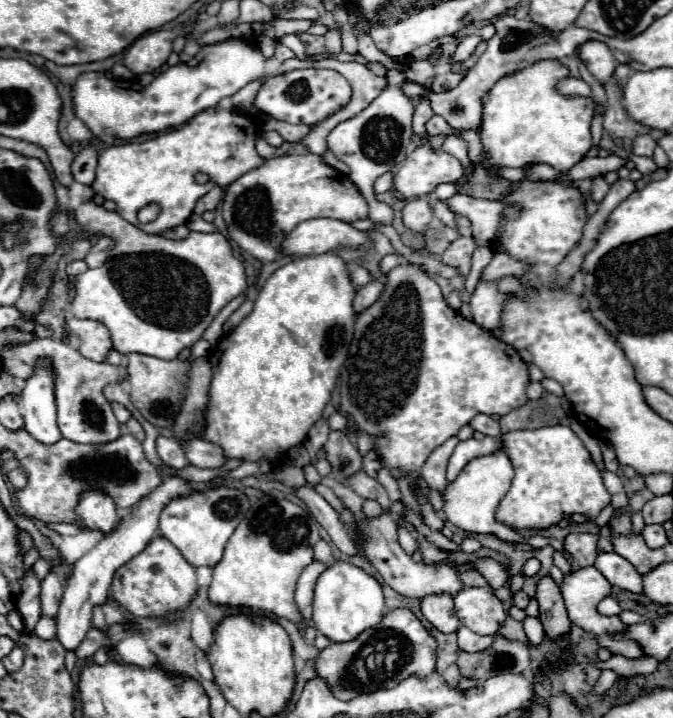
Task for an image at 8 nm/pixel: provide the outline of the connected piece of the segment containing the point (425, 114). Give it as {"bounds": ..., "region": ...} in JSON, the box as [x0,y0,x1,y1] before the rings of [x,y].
{"bounds":[414,96,434,140],"region":[[[426,96],[420,98],[420,102],[416,104],[416,110],[414,110],[414,134],[416,134],[418,140],[422,140],[422,138],[426,136],[424,124],[426,124],[426,120],[428,120],[432,114],[434,114],[434,112],[432,112],[432,108],[430,108],[430,100],[428,100]]]}

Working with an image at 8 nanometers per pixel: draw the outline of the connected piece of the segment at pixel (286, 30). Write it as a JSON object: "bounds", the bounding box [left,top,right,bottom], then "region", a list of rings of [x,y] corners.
{"bounds":[264,18,314,40],"region":[[[274,18],[272,22],[264,24],[264,34],[278,40],[284,34],[302,34],[308,28],[314,26],[314,20],[284,20],[284,18]]]}

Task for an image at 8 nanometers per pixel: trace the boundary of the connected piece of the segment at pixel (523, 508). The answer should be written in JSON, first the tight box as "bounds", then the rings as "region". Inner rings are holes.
{"bounds":[496,424,610,530],"region":[[[560,424],[526,432],[506,432],[502,442],[508,448],[516,476],[496,512],[498,522],[518,530],[544,530],[576,512],[596,518],[600,510],[610,504],[610,494],[602,484],[600,470],[570,426]]]}

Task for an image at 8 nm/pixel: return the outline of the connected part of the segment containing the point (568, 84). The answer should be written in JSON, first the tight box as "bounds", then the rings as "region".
{"bounds":[556,76,592,98],"region":[[[566,76],[566,78],[556,82],[556,90],[560,94],[564,94],[564,96],[570,96],[570,98],[574,98],[574,96],[590,96],[592,90],[586,90],[582,84],[586,84],[586,82],[580,80],[580,78],[574,78],[574,76]]]}

